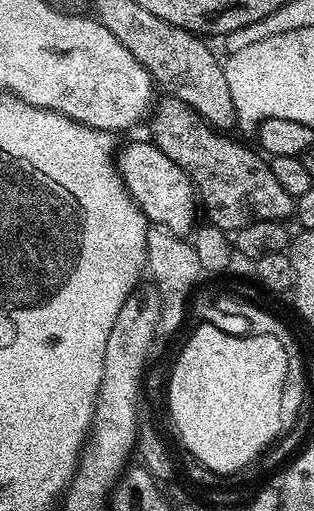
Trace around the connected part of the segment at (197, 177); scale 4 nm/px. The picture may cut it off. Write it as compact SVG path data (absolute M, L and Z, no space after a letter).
M165 97L162 100L162 103L160 100L156 104L155 114L152 116L154 119L151 141L156 147L163 149L163 153L167 153L167 157L171 157L175 165L179 165L188 173L189 179L198 191L204 214L206 211L209 217L208 222L212 226L226 233L235 233L244 225L254 224L255 221L285 221L288 220L288 216L290 218L294 214L294 196L287 193L283 185L279 184L270 162L260 152L255 149L254 152L251 148L229 138L231 136L228 134L214 129L183 101L172 97Z

